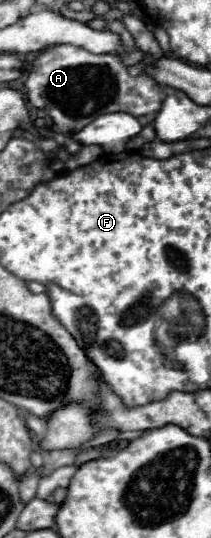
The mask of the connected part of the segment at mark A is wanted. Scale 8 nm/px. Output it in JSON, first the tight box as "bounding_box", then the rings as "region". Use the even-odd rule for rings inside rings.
{"bounding_box":[25,43,163,133],"region":[[[67,43],[51,45],[35,55],[31,69],[25,75],[25,95],[33,107],[45,109],[63,133],[81,131],[97,117],[115,111],[133,117],[157,113],[163,101],[159,83],[147,73],[131,77],[119,53],[95,55]]]}

